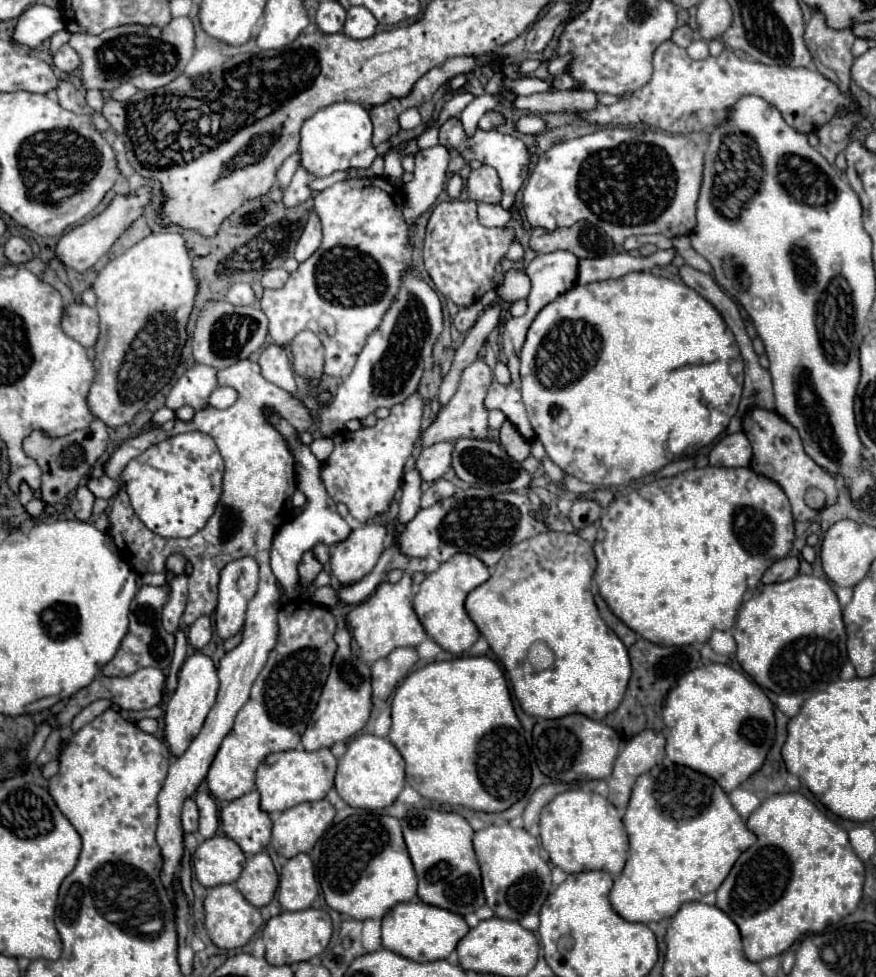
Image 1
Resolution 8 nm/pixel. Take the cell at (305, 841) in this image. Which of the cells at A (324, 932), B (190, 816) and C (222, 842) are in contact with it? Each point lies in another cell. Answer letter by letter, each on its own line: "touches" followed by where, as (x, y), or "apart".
A: apart
B: apart
C: apart

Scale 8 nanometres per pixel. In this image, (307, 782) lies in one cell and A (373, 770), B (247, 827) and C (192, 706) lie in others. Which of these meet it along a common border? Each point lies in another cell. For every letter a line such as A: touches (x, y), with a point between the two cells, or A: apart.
A: touches (335, 771)
B: touches (260, 803)
C: apart

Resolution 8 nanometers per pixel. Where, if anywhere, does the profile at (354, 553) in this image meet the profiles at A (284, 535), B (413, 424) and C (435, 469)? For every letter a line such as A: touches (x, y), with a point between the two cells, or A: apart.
A: touches (344, 539)
B: touches (366, 521)
C: apart

